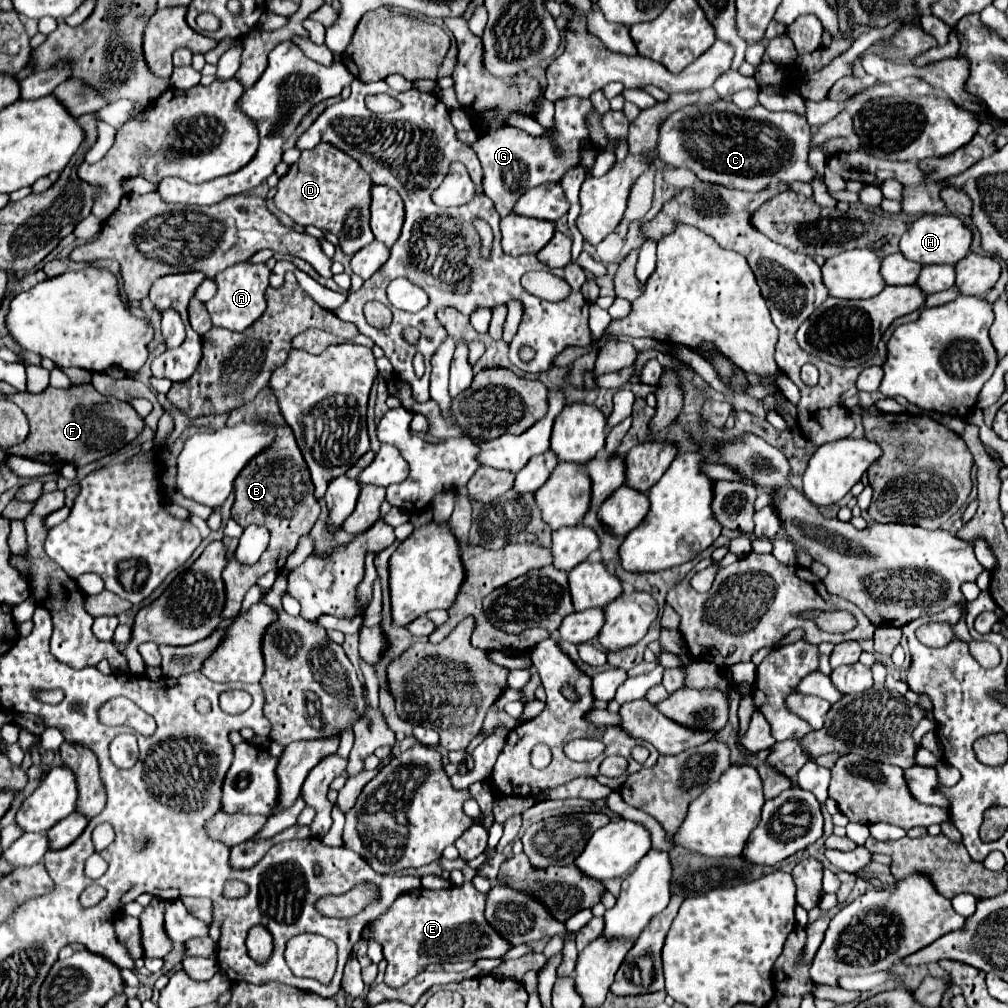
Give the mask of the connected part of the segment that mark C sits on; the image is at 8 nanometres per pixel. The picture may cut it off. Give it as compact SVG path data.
M716 100L712 104L690 104L682 106L674 114L670 114L658 128L658 148L656 154L662 162L674 168L690 168L704 182L720 184L726 188L760 192L770 184L802 180L810 182L814 178L814 170L808 166L808 142L810 142L810 126L806 118L800 118L794 112L770 112L764 106L756 104L754 108L742 110L728 100Z

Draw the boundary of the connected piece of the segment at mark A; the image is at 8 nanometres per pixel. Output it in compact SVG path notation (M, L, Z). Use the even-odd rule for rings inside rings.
M250 260L238 262L238 264L230 266L228 270L222 270L220 274L216 274L212 278L216 282L216 294L208 302L204 302L206 310L210 312L210 318L212 318L214 326L242 332L256 318L260 318L264 308L266 308L264 290L268 286L268 276L270 276L270 270L268 270L266 264L254 264Z

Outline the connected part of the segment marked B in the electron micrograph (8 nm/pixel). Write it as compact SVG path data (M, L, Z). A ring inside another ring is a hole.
M264 388L254 402L232 410L230 418L228 418L228 426L236 426L240 422L248 422L248 424L268 424L276 430L276 438L274 442L258 452L246 466L244 470L238 474L236 482L234 482L234 506L232 506L232 518L240 524L240 526L248 526L248 524L262 524L270 530L270 546L266 548L266 552L260 556L260 560L256 564L240 564L236 558L226 558L228 564L222 572L224 578L224 586L226 586L226 602L224 602L224 610L222 610L222 620L230 620L234 618L240 608L242 608L242 600L246 596L246 592L250 590L250 586L256 584L256 578L274 570L280 572L286 564L286 558L296 550L298 542L302 536L308 536L314 522L320 516L320 504L314 498L314 484L310 480L310 472L308 466L302 458L302 452L294 440L294 434L290 430L290 426L286 426L286 420L282 418L282 414L278 412L278 404L274 394L270 394L268 388Z

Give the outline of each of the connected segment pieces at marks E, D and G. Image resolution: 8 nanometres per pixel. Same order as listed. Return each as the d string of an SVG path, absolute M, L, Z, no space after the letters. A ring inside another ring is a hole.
M472 882L438 892L418 888L398 896L390 910L370 924L370 938L382 946L388 962L384 982L390 988L400 988L428 964L474 962L478 958L504 956L510 944L484 920L484 900L486 894L480 894Z
M321 142L313 149L303 150L296 164L280 178L274 204L300 226L312 224L339 235L341 250L346 256L354 256L362 246L374 240L369 225L370 184L373 185L370 176L348 154L342 154L328 142ZM294 166L298 166L298 170L294 170Z
M568 96L556 100L554 108L554 128L548 128L546 136L530 136L520 128L502 126L490 134L480 136L472 144L484 170L482 190L494 202L500 218L512 212L516 198L522 196L528 188L548 182L560 182L570 168L580 166L580 148L586 140L590 140L588 116L594 112L594 106L588 98Z

